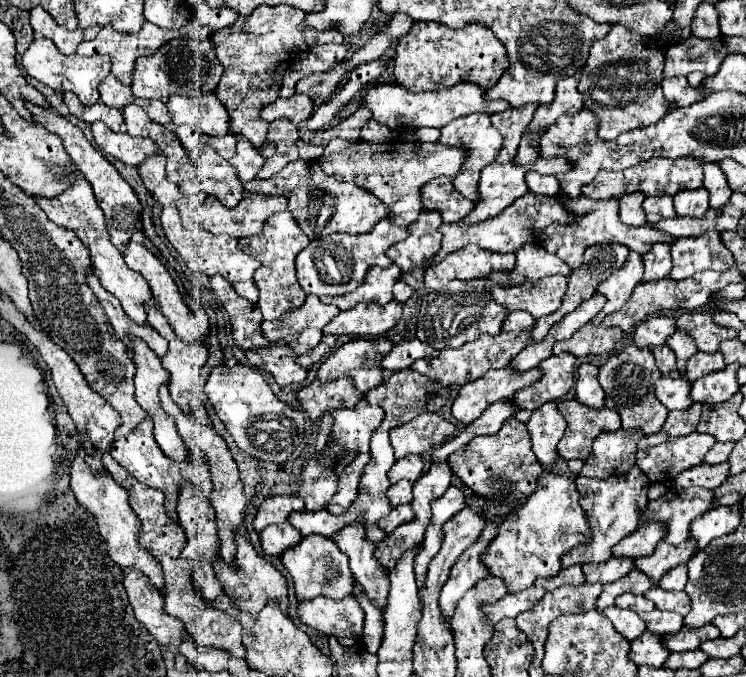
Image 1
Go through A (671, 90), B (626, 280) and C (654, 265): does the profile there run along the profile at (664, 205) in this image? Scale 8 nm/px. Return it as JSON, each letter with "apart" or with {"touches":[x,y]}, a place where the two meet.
{"A":"apart","B":"apart","C":"apart"}

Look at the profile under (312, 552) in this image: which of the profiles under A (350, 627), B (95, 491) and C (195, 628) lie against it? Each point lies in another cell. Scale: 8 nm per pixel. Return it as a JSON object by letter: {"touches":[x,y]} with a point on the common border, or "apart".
{"A":{"touches":[327,597]},"B":"apart","C":"apart"}

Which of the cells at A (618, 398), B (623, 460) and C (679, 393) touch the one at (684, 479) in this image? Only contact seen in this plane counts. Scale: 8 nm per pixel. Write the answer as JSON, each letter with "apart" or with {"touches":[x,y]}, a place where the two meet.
{"A":"apart","B":"apart","C":"apart"}

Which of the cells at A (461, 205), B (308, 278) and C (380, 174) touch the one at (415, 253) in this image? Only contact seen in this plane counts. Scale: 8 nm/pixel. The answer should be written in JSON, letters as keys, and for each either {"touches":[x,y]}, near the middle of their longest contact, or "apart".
{"A":{"touches":[433,210]},"B":{"touches":[393,244]},"C":{"touches":[417,217]}}

